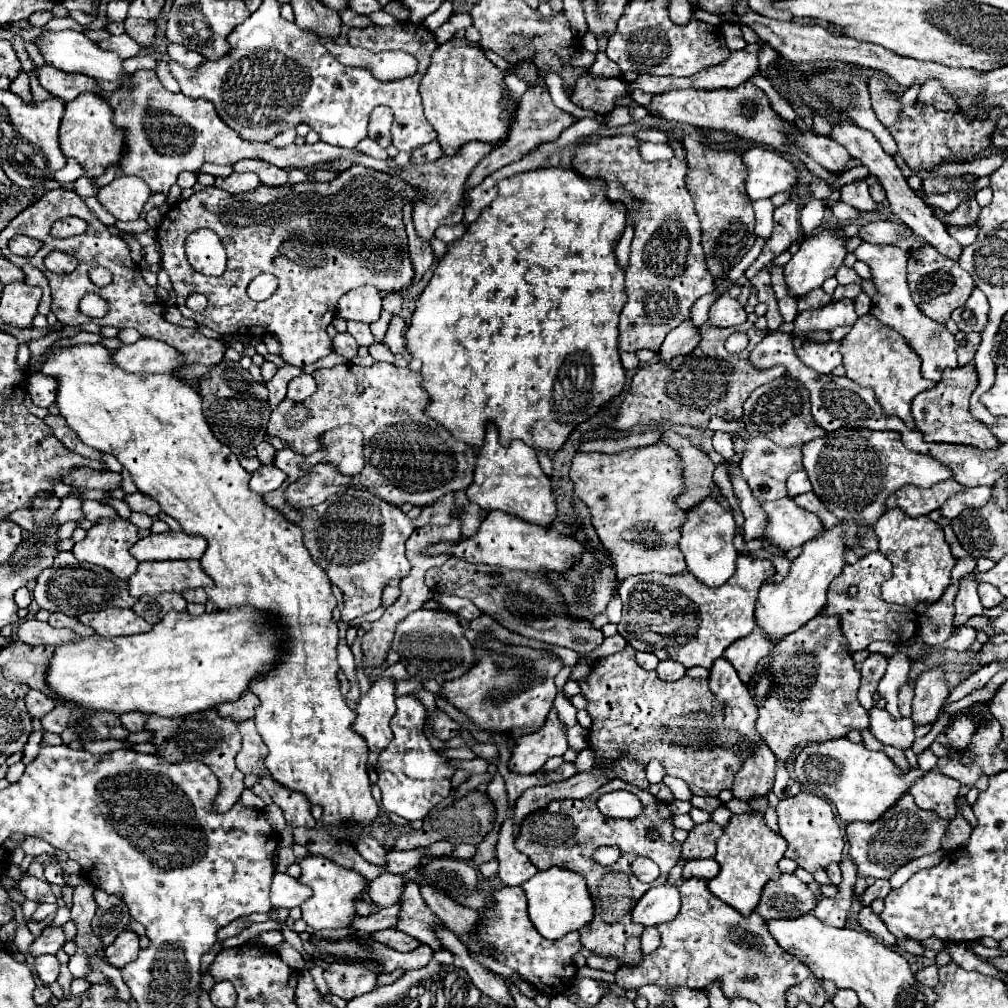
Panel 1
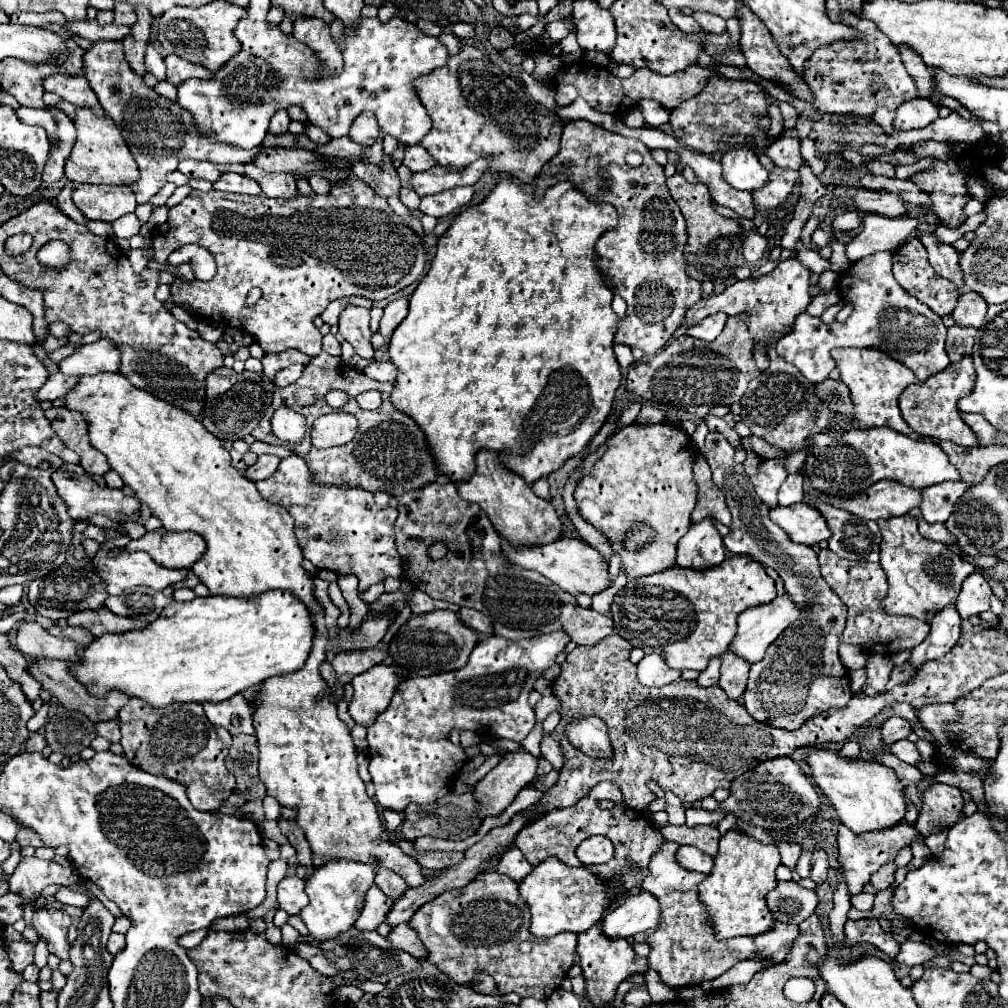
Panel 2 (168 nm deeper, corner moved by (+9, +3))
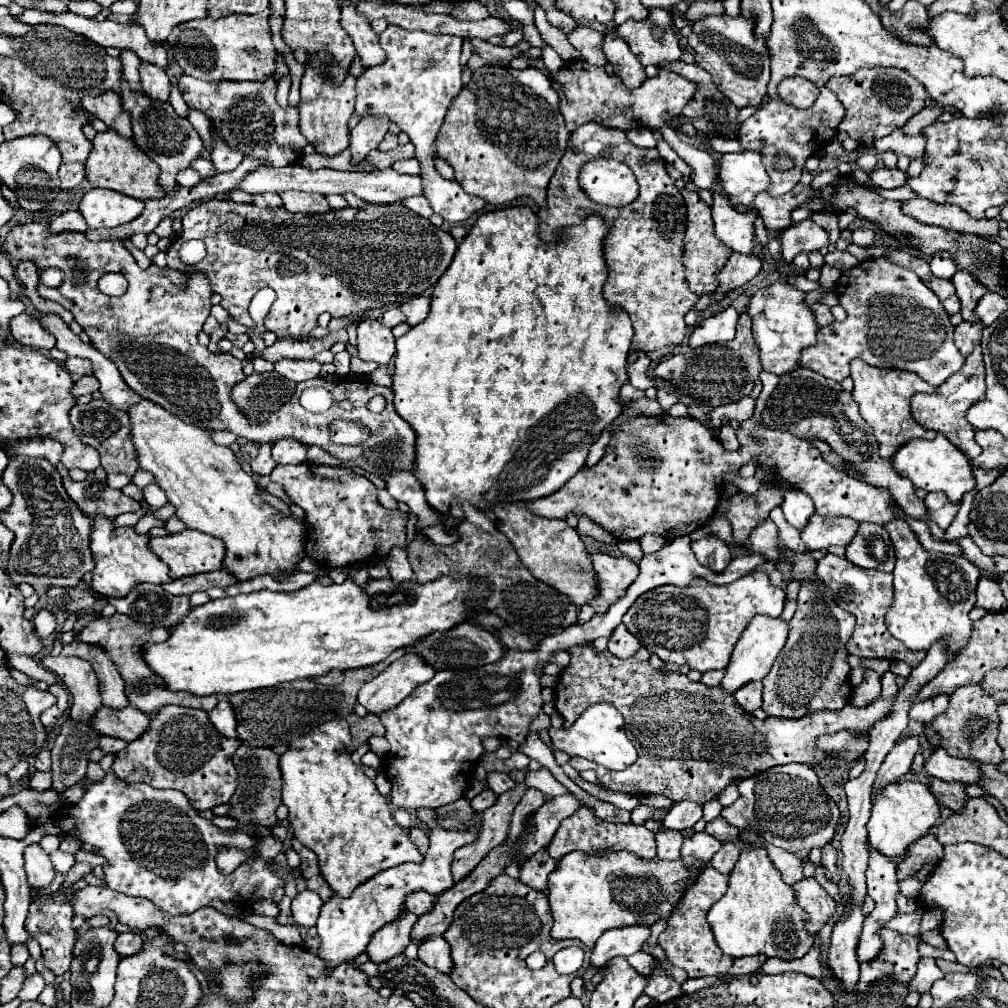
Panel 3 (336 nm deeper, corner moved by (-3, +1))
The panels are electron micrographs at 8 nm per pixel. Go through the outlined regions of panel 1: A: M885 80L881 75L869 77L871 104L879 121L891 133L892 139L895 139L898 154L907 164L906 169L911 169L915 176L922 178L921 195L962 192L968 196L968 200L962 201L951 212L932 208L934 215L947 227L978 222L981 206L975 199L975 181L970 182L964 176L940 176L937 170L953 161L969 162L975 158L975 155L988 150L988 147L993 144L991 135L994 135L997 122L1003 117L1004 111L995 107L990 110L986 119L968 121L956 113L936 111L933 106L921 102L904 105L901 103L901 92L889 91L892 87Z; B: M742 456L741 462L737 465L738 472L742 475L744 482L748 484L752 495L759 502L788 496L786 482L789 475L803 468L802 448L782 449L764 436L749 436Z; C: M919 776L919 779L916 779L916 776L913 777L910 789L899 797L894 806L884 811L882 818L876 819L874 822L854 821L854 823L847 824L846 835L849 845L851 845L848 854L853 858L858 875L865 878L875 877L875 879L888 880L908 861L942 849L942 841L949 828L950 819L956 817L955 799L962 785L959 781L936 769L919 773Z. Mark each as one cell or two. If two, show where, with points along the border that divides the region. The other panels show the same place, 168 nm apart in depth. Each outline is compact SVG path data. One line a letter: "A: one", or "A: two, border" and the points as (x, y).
A: one
B: one
C: two, border (909, 790), (914, 802), (920, 808), (932, 810), (949, 820)

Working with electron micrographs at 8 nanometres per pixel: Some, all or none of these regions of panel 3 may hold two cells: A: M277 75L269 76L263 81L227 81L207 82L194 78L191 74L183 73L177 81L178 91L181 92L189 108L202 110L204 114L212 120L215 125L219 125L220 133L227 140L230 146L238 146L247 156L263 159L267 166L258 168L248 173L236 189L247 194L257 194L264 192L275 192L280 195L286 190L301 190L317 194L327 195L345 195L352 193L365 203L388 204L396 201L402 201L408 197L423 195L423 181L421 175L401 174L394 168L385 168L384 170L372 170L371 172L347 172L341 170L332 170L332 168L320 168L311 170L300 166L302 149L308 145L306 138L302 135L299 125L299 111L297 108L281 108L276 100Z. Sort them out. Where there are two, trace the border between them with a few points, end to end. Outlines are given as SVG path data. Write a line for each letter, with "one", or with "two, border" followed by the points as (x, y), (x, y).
A: two, border (298, 163), (280, 167), (267, 165)

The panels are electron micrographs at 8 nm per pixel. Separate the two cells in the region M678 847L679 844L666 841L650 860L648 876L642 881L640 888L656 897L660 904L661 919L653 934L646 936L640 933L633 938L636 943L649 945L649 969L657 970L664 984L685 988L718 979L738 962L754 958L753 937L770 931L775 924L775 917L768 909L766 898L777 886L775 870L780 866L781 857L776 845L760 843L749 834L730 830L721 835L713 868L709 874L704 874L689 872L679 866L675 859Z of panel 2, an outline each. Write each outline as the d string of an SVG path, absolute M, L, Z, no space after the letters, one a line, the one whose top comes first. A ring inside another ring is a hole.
M730 830L721 835L713 868L698 890L716 940L755 937L774 927L775 917L768 909L766 898L777 886L775 870L780 866L780 859L776 845L760 843L749 834Z
M666 841L661 844L661 848L653 854L649 866L647 868L648 876L642 881L641 889L652 893L658 900L661 909L661 919L658 922L653 934L650 936L644 933L634 936L634 942L647 943L649 945L650 954L648 955L649 969L658 971L660 979L664 984L674 988L685 988L689 986L700 985L707 980L718 979L719 976L730 971L732 966L740 961L754 958L754 940L753 937L737 937L729 940L716 940L713 928L707 923L707 910L699 899L699 885L705 880L709 874L703 872L689 872L688 870L679 866L675 859L676 851L679 844L672 841Z

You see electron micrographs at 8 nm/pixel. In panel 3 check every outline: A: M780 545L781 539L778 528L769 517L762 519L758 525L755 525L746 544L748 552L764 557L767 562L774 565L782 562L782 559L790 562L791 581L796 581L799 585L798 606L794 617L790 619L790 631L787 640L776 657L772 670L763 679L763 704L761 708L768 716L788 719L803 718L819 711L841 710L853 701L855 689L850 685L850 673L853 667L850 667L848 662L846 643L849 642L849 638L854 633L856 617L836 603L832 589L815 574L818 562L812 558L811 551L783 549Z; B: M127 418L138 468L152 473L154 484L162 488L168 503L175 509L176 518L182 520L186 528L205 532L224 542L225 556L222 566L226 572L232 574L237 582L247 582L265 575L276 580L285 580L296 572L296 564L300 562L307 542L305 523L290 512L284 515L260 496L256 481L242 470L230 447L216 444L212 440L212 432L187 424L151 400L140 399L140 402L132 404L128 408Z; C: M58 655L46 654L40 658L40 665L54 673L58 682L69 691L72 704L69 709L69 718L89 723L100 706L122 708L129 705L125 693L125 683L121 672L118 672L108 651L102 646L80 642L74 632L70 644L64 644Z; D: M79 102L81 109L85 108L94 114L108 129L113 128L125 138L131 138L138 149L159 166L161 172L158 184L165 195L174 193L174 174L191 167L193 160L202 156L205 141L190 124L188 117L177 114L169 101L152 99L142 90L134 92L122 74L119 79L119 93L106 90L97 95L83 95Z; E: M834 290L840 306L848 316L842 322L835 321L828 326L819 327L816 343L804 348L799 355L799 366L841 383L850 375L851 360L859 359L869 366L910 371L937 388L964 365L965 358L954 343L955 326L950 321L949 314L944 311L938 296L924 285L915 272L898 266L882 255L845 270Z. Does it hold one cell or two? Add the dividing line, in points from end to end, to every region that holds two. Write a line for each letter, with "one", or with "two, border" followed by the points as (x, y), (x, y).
A: one
B: one
C: two, border (60, 653), (82, 657), (90, 664), (98, 680), (98, 690), (103, 704)
D: two, border (119, 93), (120, 106), (130, 118), (131, 138)
E: one

